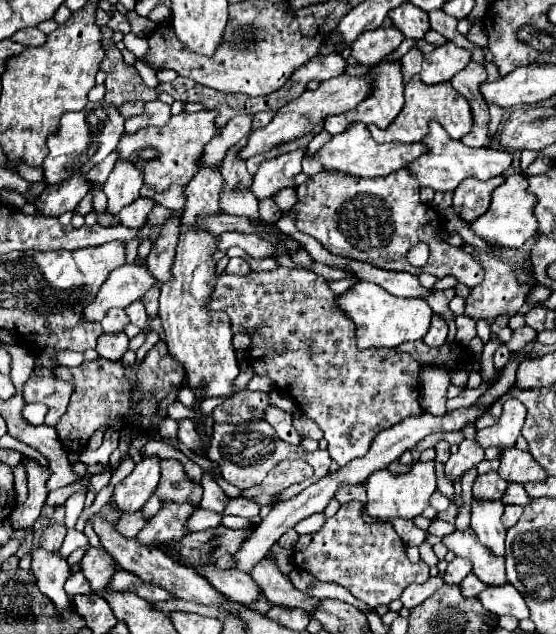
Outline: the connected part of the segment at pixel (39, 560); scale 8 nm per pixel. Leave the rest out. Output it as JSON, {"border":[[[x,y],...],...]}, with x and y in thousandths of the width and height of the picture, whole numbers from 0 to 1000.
{"border":[[[65,864],[58,871],[58,905],[65,912],[68,931],[86,940],[101,959],[101,968],[129,965],[129,946],[115,931],[115,918],[126,909],[126,893],[104,871],[83,871]]]}

